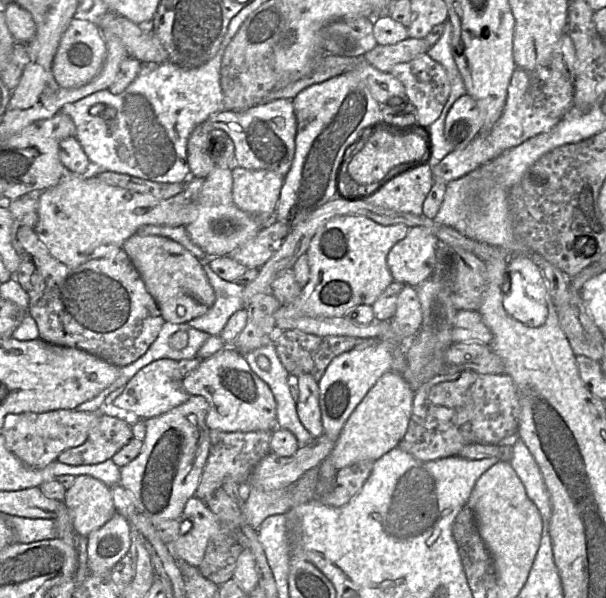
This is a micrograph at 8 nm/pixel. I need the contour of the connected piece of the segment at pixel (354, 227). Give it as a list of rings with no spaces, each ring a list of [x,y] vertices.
[[[341,216],[325,223],[313,236],[306,252],[310,267],[310,279],[293,302],[281,305],[273,314],[275,324],[281,319],[300,317],[333,318],[342,317],[358,305],[371,305],[381,293],[394,282],[387,265],[387,256],[391,248],[403,240],[408,232],[405,224],[384,226],[364,216]]]

